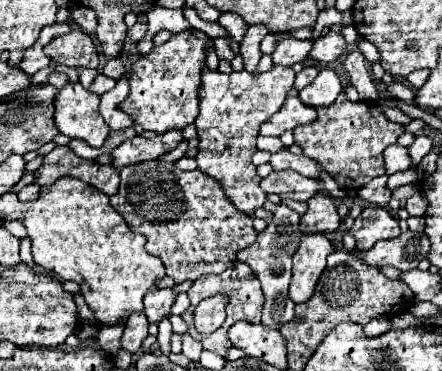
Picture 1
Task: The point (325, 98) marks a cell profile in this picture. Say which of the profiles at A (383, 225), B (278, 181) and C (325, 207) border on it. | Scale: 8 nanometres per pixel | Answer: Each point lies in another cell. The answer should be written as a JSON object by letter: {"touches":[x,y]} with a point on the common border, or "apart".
{"A":"apart","B":"apart","C":"apart"}

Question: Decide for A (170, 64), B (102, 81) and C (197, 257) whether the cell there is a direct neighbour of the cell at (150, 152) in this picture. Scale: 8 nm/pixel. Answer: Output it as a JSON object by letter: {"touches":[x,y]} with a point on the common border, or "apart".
{"A":{"touches":[170,129]},"B":"apart","C":{"touches":[139,162]}}

